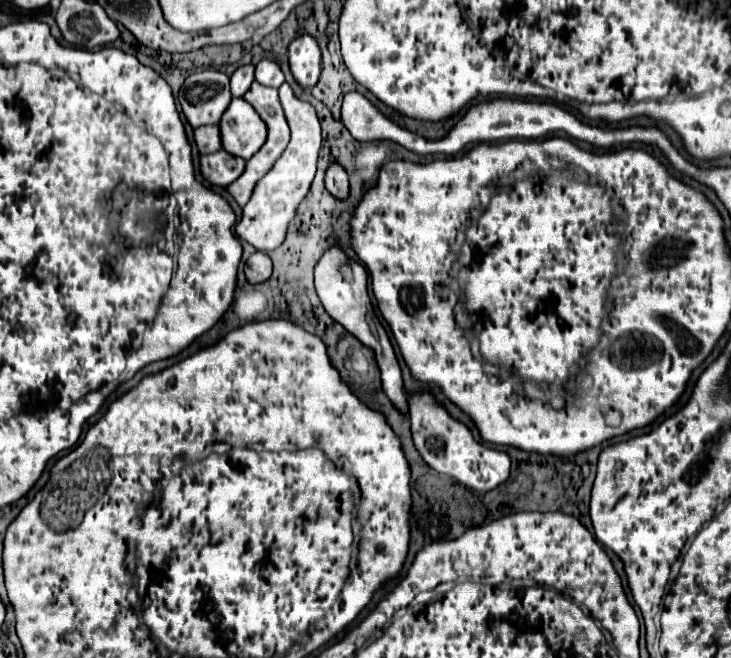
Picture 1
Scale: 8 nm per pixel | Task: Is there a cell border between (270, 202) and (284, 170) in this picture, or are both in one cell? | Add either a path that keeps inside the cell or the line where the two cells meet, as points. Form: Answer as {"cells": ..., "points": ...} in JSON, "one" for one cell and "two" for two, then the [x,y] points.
{"cells":"one","points":[[283,187]]}

